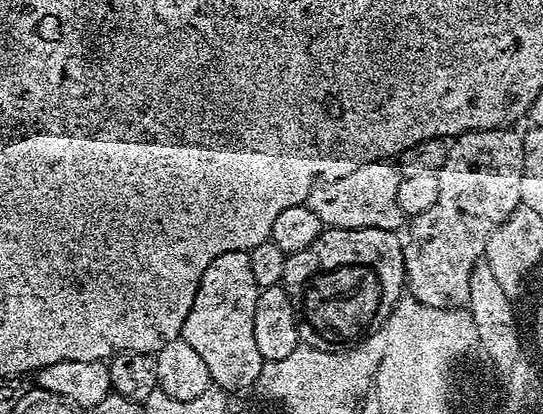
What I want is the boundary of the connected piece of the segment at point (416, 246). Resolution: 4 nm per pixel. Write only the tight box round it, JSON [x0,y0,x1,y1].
[404,128,524,310]

